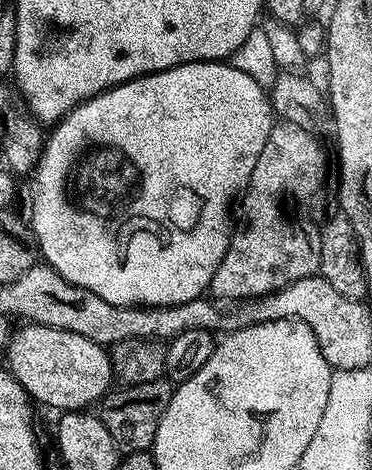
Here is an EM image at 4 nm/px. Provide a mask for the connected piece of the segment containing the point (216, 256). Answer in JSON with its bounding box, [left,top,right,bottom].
[28,61,274,307]

